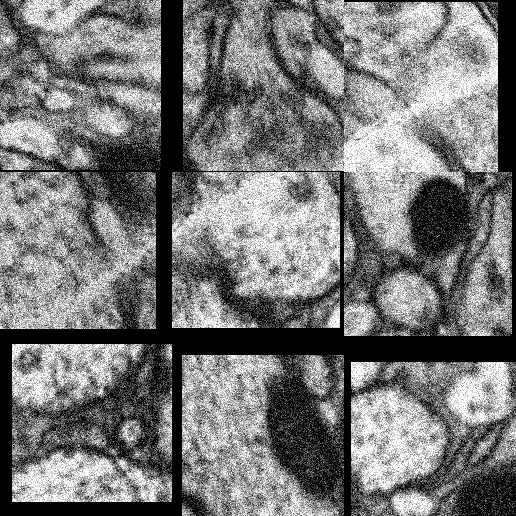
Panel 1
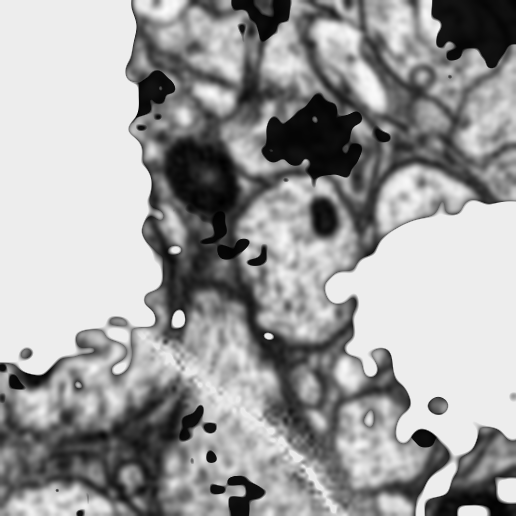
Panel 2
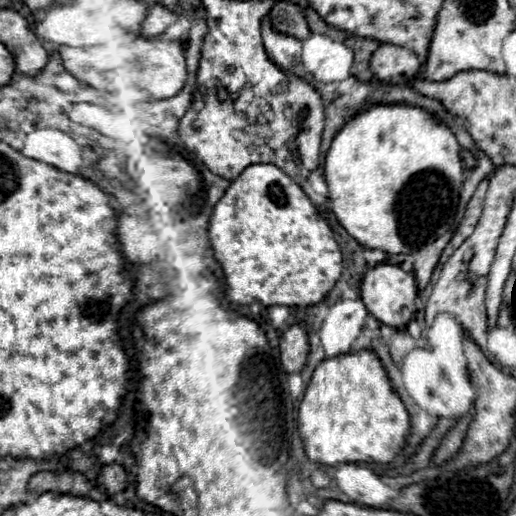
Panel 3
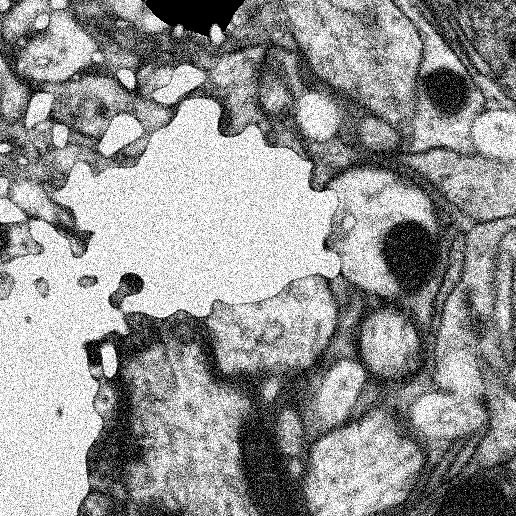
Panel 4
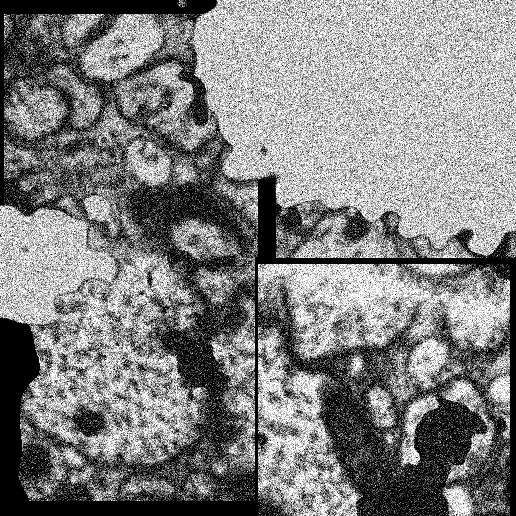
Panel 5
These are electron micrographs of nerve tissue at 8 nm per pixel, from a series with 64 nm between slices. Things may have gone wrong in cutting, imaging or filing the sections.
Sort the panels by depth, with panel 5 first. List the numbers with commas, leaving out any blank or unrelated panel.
5, 4, 3, 1, 2

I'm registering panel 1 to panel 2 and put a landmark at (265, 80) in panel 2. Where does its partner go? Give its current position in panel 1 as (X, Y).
(230, 81)

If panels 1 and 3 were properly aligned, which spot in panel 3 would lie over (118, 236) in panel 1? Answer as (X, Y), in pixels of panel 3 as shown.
(149, 249)

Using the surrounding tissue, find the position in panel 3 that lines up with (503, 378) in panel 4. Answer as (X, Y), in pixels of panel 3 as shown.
(485, 341)

